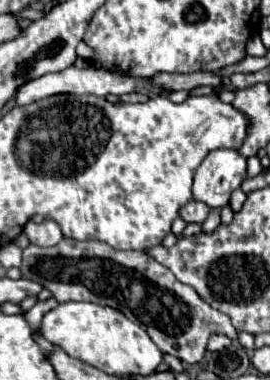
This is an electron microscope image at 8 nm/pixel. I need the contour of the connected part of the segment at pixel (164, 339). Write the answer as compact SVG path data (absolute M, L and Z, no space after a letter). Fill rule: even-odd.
M63 238L51 248L29 244L23 250L19 270L25 278L47 288L57 302L87 300L121 310L131 322L137 322L149 332L161 352L185 364L201 362L211 334L225 334L231 340L237 338L237 330L227 314L203 302L191 286L179 282L169 268L161 266L145 252L115 250L97 240L77 242L73 238Z

